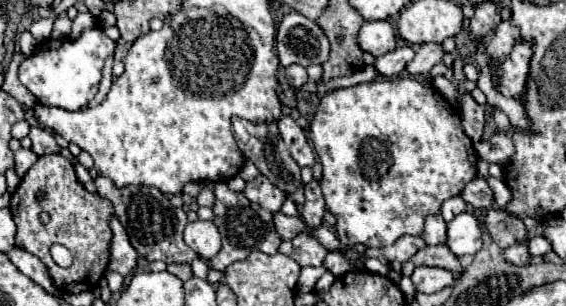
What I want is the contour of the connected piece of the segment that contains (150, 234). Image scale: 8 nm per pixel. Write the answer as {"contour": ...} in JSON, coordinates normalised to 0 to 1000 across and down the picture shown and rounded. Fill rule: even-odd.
{"contour":[[[171,578],[168,585],[171,631],[196,657],[203,683],[203,709],[221,742],[228,788],[235,814],[256,840],[260,853],[292,853],[292,859],[337,859],[348,827],[334,814],[323,788],[323,748],[330,735],[330,703],[323,683],[309,683],[295,637],[288,637],[274,611],[260,605],[224,605],[224,611],[203,611],[196,585]]]}

